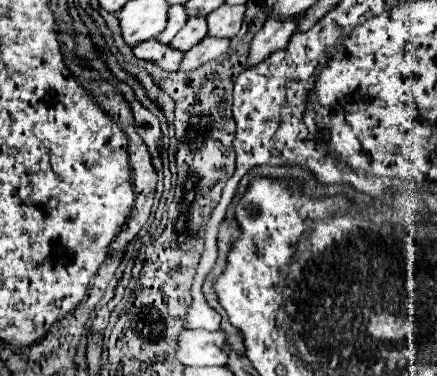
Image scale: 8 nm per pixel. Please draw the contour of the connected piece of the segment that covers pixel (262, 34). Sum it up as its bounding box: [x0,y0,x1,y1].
[247,20,297,66]

